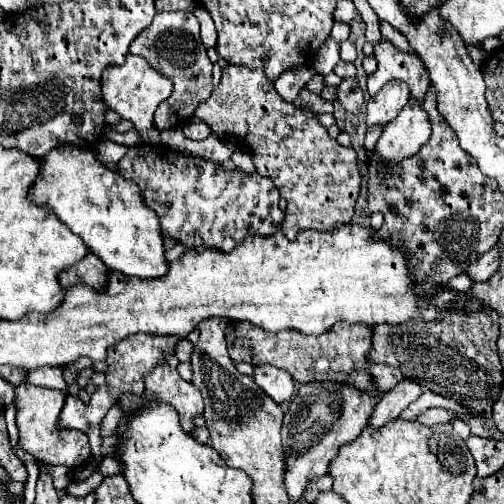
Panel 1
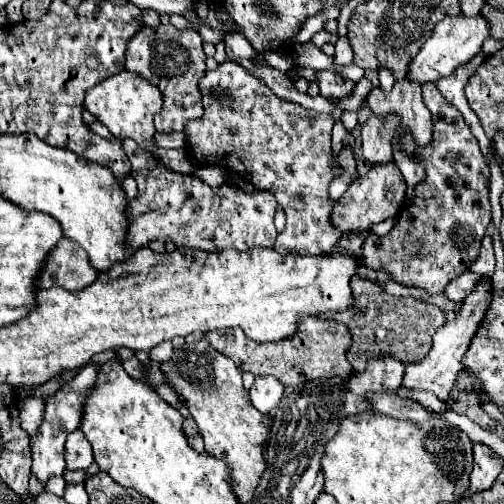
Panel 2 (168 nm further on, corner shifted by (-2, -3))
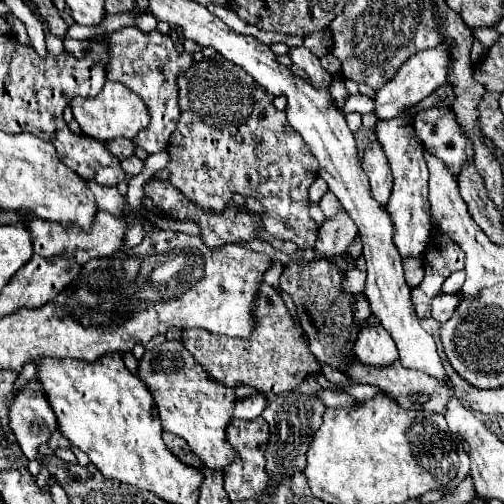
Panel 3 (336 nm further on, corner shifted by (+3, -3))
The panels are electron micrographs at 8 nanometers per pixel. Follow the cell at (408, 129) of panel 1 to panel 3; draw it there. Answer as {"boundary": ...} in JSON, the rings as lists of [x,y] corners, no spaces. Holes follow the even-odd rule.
{"boundary":[[[341,209],[335,217],[329,217],[323,221],[323,225],[319,227],[319,235],[317,235],[317,255],[339,255],[345,253],[347,247],[355,241],[359,229],[355,229],[355,221],[351,221],[351,217],[347,217],[345,209]]]}

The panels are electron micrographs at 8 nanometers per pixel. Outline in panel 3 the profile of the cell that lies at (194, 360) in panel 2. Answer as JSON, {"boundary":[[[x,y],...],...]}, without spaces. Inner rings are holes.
{"boundary":[[[165,341],[157,349],[145,351],[139,361],[139,377],[153,393],[163,429],[183,437],[207,469],[219,469],[223,473],[237,457],[235,449],[227,441],[227,425],[233,419],[235,391],[211,381],[181,341]]]}

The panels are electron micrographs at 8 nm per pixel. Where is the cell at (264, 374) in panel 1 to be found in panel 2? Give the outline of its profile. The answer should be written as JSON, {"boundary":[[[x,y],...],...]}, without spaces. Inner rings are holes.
{"boundary":[[[256,377],[252,389],[248,391],[250,403],[260,411],[260,413],[270,413],[276,403],[280,403],[284,393],[284,387],[274,377]]]}

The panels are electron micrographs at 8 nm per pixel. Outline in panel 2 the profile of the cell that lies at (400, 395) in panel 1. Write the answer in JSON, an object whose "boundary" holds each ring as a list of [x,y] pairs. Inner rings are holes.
{"boundary":[[[480,279],[476,283],[476,287],[472,289],[472,293],[462,301],[462,307],[458,311],[458,317],[456,321],[452,323],[446,323],[442,325],[436,335],[434,335],[434,341],[432,341],[432,347],[430,351],[426,353],[426,357],[418,363],[410,363],[406,367],[406,375],[404,375],[404,387],[410,387],[410,389],[422,389],[422,391],[432,391],[436,393],[436,397],[444,397],[444,393],[450,393],[452,391],[452,385],[462,369],[462,357],[470,345],[470,339],[474,337],[478,325],[482,323],[484,319],[484,313],[490,305],[490,289],[492,289],[492,283],[488,279]]]}

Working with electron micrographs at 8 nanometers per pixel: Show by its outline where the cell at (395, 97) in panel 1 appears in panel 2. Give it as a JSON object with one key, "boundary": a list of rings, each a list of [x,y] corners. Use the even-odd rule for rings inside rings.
{"boundary":[[[370,117],[362,127],[362,157],[370,165],[386,165],[392,161],[392,149],[388,149],[388,125],[380,125],[376,117]]]}

